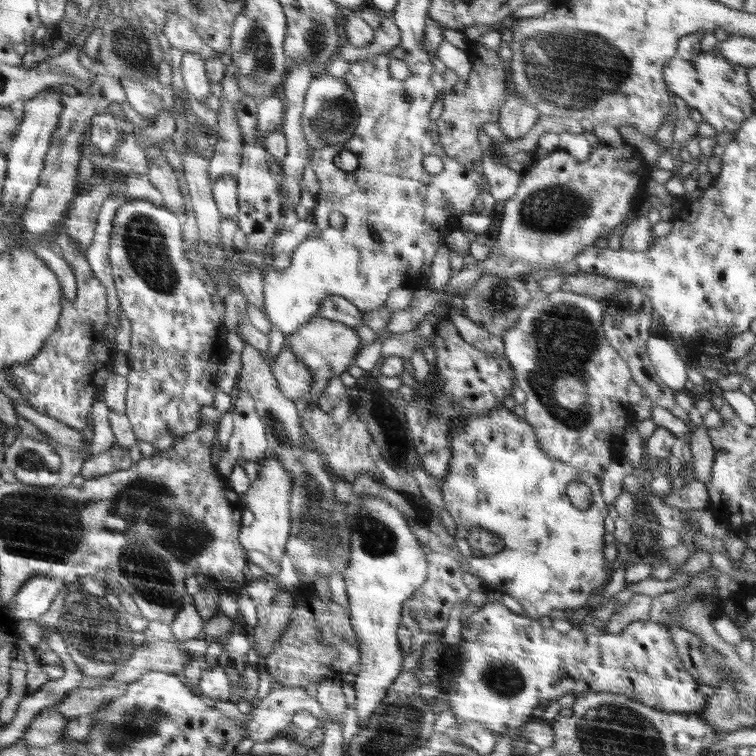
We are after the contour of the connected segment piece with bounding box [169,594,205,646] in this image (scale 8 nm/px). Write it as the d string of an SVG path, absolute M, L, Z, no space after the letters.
M186 594L182 609L176 613L176 618L169 624L170 630L176 638L175 644L180 646L188 640L203 637L203 625L205 622L200 618L196 610L192 596Z

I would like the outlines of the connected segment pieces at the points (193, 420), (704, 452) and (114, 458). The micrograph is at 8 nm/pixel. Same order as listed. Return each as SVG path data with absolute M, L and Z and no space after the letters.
M146 199L127 200L118 208L112 220L108 246L116 294L131 324L125 414L138 439L162 450L169 449L177 440L200 426L200 410L214 404L218 367L228 357L229 347L229 331L223 326L221 315L214 308L212 294L184 253L186 245L182 239L181 224L181 217L164 205L156 205Z
M706 425L700 426L698 430L692 432L689 438L694 478L706 484L711 479L713 462L716 456L711 438L708 433L706 434Z
M112 445L109 450L90 456L82 465L81 475L85 480L112 474L117 470L126 470L134 465L129 454L129 447Z

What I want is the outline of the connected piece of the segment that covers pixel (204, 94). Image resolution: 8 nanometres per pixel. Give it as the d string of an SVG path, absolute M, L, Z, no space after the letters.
M187 53L181 63L179 76L184 77L185 89L193 99L204 100L213 95L206 78L205 64L195 54Z

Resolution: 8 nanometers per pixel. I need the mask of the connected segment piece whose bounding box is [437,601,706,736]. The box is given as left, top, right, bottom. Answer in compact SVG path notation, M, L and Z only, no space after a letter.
M487 602L480 608L477 608L469 618L470 624L468 626L462 626L461 641L456 644L455 647L446 647L447 657L443 659L441 664L438 664L437 669L440 670L440 678L438 685L449 696L449 708L453 710L456 717L456 723L453 726L460 725L460 723L466 723L466 721L474 721L480 723L486 730L490 730L498 736L506 735L506 732L514 730L514 728L520 728L524 723L533 718L532 711L536 706L547 706L548 704L558 701L562 696L566 694L574 694L576 698L578 696L584 696L588 692L608 692L610 694L620 694L628 696L629 699L637 700L646 707L660 709L666 712L680 712L685 714L692 714L696 711L700 713L700 709L704 707L706 703L706 696L700 688L698 688L697 682L692 675L688 674L688 670L684 667L683 661L680 659L678 648L672 642L672 635L670 631L666 629L666 625L651 621L650 619L645 621L631 622L626 628L623 628L619 633L603 633L603 634L587 634L580 628L571 629L566 633L562 633L552 626L544 627L540 624L540 620L534 620L534 618L528 618L520 614L511 604L502 604L499 602Z

